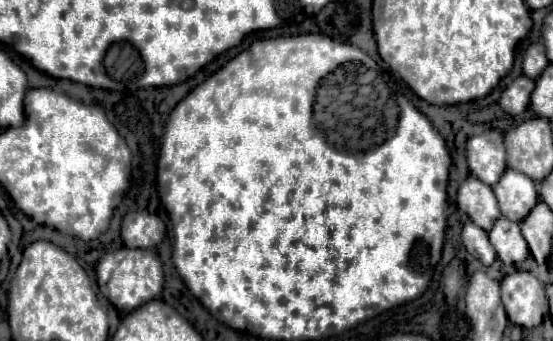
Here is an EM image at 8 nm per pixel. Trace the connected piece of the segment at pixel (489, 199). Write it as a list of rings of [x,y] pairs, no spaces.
[[[468,176],[458,188],[458,208],[466,212],[474,224],[490,232],[494,222],[500,218],[496,196],[488,184],[482,184],[476,176]]]

